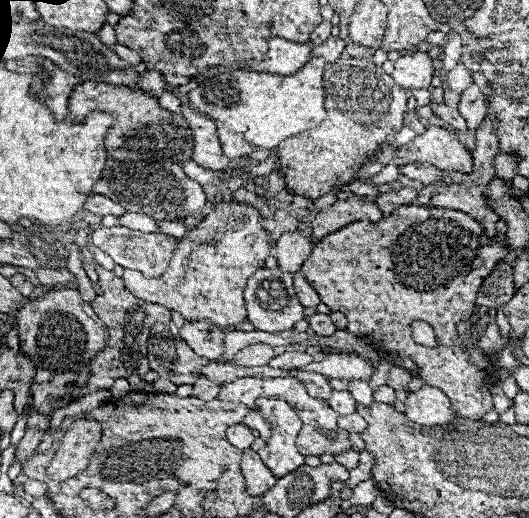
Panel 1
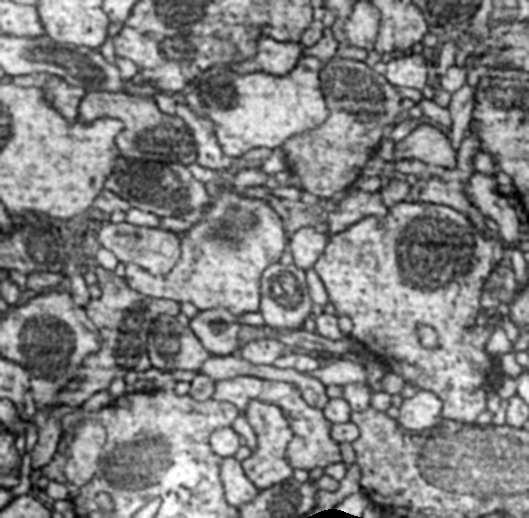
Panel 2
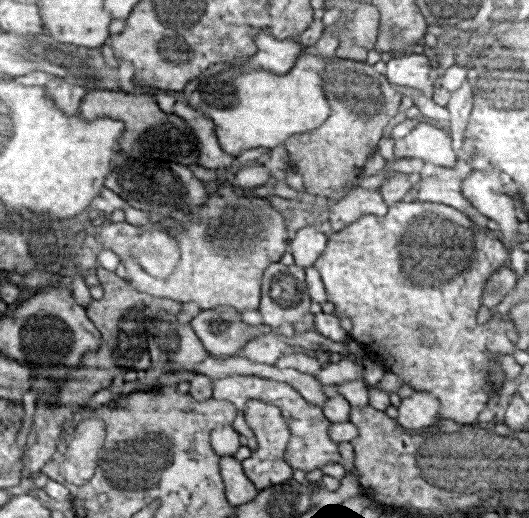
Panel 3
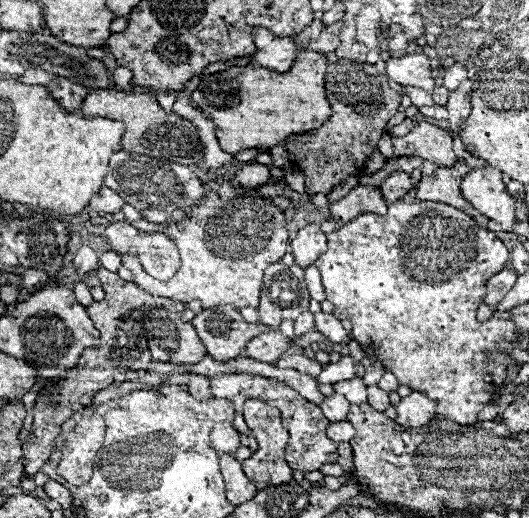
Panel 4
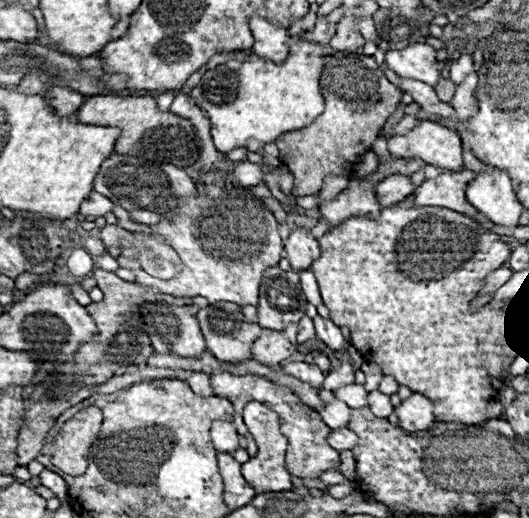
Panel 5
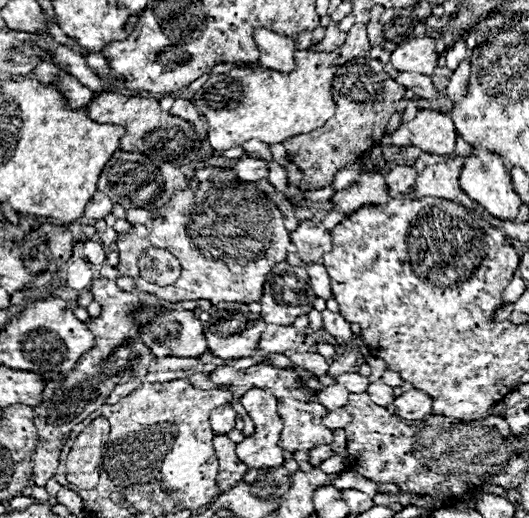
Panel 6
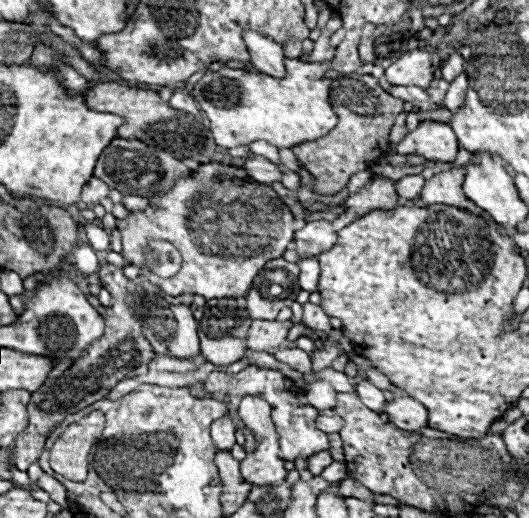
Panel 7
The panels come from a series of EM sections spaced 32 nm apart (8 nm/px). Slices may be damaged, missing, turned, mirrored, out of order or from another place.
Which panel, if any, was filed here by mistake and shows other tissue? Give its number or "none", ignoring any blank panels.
none

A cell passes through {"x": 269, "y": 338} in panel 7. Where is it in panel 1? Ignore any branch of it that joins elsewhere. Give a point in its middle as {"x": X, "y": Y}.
{"x": 257, "y": 355}

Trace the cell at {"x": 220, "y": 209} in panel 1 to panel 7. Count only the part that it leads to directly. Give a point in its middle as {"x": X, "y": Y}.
{"x": 226, "y": 223}

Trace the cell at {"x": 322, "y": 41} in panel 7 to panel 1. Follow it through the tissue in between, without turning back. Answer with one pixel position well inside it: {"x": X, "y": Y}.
{"x": 334, "y": 48}

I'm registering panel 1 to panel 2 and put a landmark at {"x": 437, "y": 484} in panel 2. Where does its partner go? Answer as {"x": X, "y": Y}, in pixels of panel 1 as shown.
{"x": 454, "y": 481}

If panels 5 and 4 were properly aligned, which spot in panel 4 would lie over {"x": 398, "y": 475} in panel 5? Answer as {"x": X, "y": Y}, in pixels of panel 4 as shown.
{"x": 391, "y": 468}

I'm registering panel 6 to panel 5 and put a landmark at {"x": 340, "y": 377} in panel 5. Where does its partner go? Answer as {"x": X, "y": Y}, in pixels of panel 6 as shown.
{"x": 345, "y": 367}

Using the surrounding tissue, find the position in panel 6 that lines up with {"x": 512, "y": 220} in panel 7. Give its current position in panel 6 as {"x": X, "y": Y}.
{"x": 506, "y": 211}

